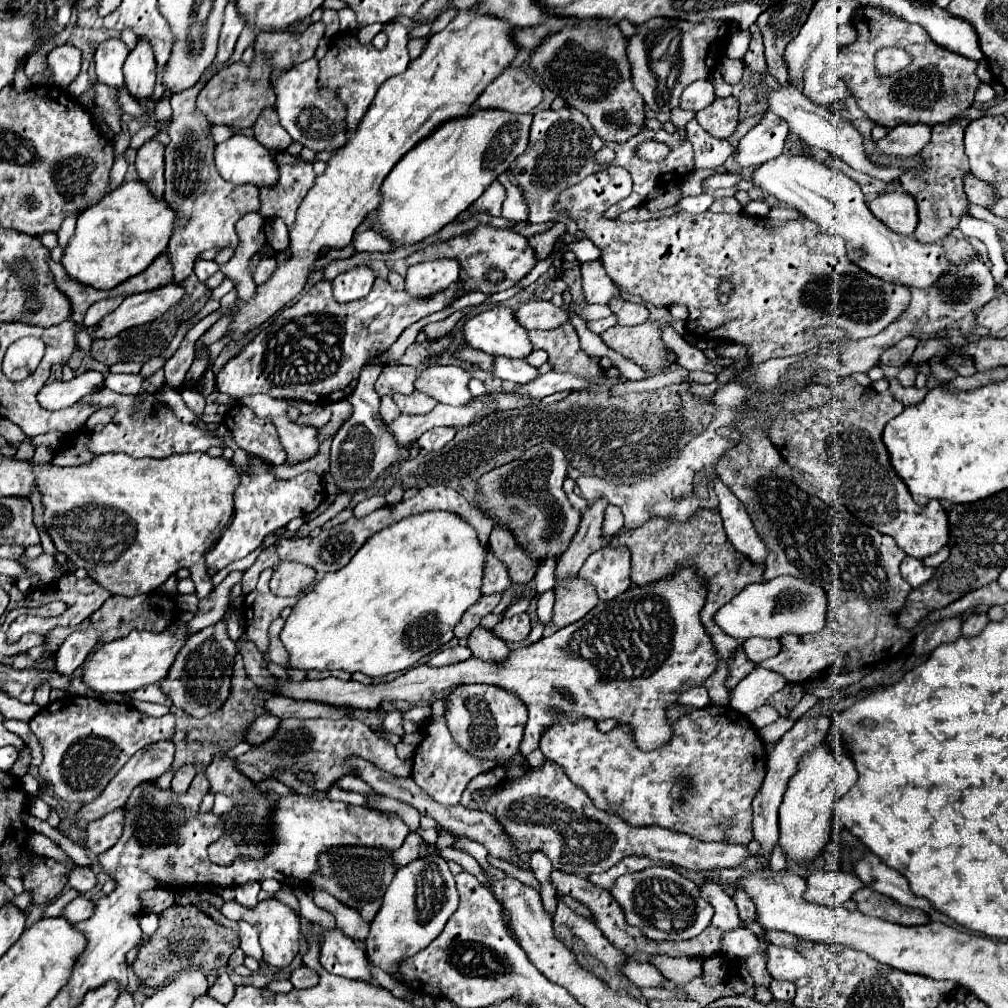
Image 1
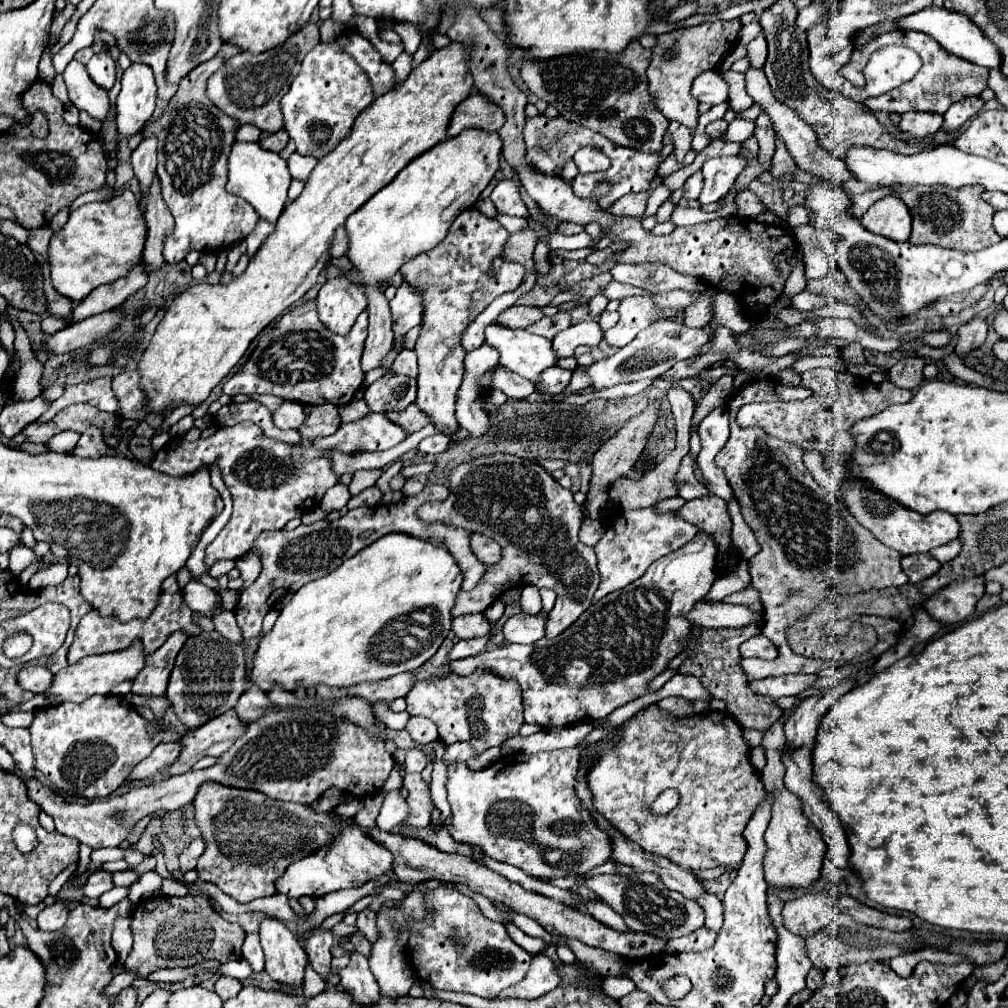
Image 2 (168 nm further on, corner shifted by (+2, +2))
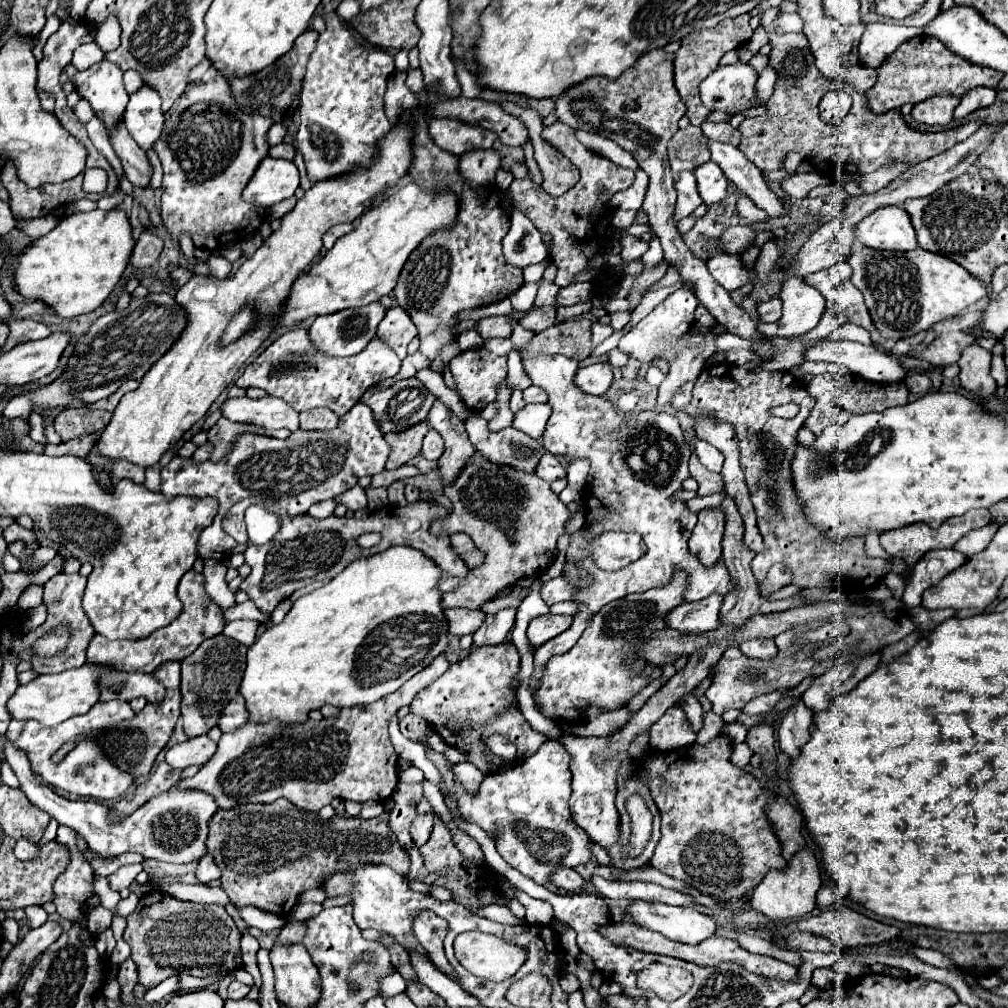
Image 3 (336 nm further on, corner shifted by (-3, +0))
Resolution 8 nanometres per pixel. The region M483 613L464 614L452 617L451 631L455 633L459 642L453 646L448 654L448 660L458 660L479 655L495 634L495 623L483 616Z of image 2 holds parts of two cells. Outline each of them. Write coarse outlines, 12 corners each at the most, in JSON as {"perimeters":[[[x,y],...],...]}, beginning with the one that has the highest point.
{"perimeters":[[[477,613],[452,617],[460,640],[482,638],[490,621]],[[495,623],[482,638],[459,640],[452,661],[479,655],[495,634]]]}

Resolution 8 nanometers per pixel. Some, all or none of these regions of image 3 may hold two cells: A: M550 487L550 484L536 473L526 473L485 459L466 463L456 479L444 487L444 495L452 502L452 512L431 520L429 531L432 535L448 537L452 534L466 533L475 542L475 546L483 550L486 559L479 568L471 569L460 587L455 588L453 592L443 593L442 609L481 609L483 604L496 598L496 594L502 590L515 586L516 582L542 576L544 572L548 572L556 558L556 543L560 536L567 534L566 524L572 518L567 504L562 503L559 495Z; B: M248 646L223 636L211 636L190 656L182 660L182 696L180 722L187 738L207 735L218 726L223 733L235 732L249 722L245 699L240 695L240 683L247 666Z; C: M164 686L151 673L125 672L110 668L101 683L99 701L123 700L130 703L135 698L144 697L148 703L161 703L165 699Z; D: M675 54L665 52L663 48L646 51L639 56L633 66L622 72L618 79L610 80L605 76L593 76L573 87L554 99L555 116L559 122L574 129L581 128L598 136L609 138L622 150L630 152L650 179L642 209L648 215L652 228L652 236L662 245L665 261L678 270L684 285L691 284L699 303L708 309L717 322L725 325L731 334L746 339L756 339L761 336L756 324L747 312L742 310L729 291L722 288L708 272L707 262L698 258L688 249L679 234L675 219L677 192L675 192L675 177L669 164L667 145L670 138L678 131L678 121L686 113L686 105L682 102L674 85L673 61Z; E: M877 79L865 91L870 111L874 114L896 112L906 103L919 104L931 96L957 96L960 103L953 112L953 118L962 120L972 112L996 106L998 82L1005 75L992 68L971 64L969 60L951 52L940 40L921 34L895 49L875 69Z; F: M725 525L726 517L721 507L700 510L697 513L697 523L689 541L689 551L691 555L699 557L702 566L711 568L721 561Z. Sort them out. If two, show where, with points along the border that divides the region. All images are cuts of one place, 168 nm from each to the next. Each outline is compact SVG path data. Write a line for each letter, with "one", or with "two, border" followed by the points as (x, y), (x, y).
A: one
B: two, border (239, 695), (237, 694), (222, 709), (217, 725)
C: one
D: one
E: two, border (994, 89), (984, 85), (972, 87), (960, 99)
F: one

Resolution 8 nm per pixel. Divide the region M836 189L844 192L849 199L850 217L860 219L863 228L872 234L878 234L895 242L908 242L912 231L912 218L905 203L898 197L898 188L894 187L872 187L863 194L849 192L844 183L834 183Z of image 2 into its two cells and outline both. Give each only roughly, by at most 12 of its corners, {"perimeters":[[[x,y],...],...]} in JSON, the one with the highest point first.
{"perimeters":[[[834,183],[850,203],[850,217],[861,219],[877,200],[898,194],[897,186],[872,187],[853,194]],[[898,194],[877,200],[860,222],[868,232],[900,243],[912,231]]]}

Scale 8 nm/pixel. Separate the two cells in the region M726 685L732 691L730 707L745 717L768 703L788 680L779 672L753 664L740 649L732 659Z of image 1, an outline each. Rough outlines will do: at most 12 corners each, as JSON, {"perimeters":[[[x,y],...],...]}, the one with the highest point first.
{"perimeters":[[[737,651],[726,682],[730,691],[756,666]],[[756,665],[733,689],[729,706],[745,717],[787,683]]]}

